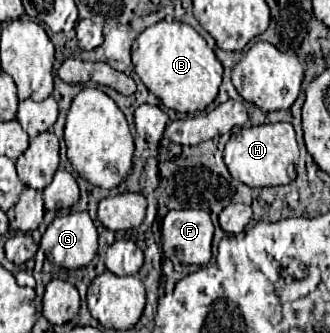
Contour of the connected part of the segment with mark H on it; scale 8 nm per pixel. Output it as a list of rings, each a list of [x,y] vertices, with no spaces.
[[[290,123],[256,125],[248,129],[242,127],[238,133],[232,133],[230,141],[226,143],[224,163],[234,179],[246,183],[252,189],[290,183],[290,171],[298,163],[298,143],[294,127]]]

